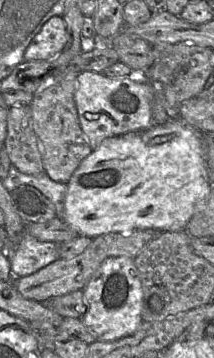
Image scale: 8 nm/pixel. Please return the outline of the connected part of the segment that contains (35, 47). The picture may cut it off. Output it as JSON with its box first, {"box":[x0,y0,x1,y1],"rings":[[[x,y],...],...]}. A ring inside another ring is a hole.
{"box":[24,16,68,61],"rings":[[[53,16],[32,39],[24,53],[25,61],[49,60],[67,49],[68,34],[61,16]]]}

